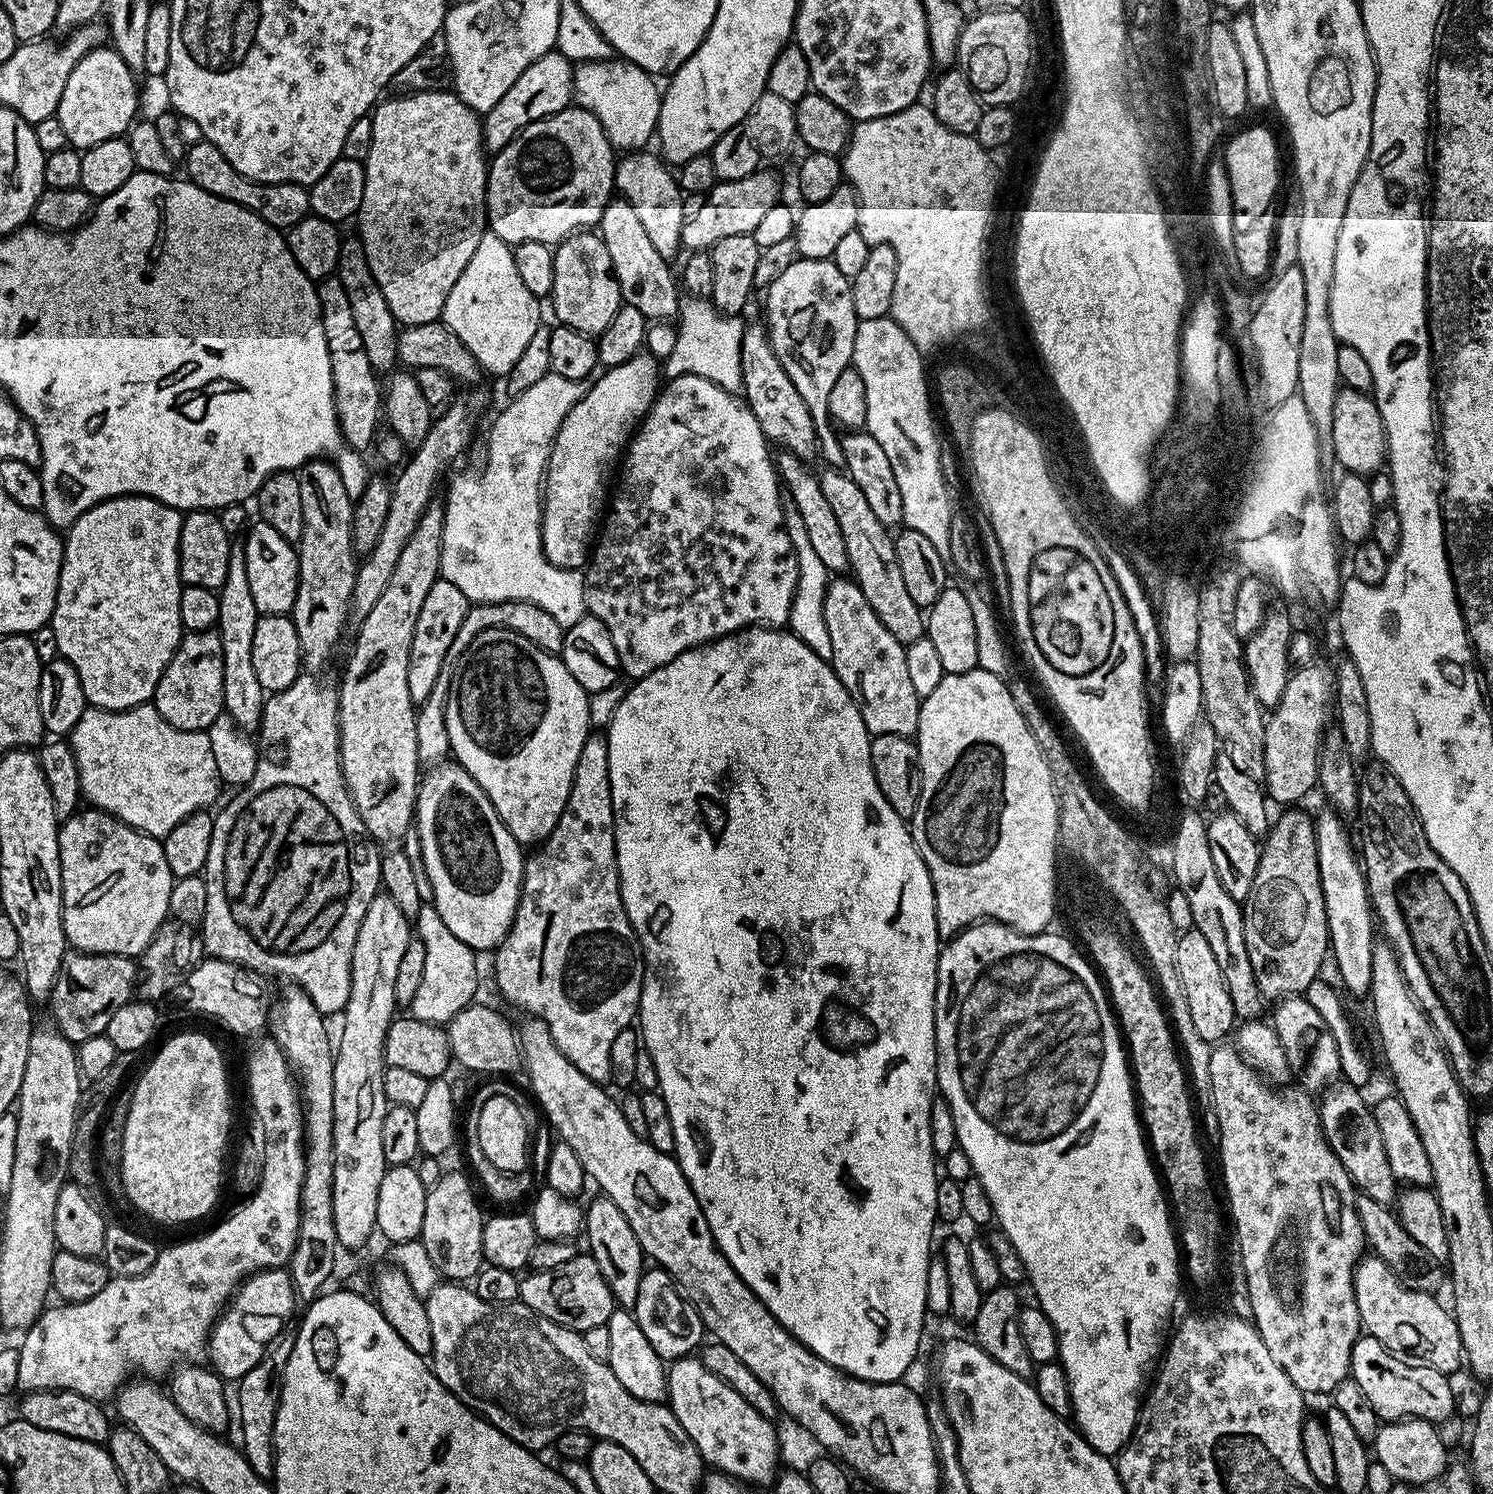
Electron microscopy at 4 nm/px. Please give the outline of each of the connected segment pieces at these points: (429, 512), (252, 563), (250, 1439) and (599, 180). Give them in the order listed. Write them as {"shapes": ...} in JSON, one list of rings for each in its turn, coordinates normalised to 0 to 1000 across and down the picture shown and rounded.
{"shapes":[[[[290,336],[283,344],[282,348],[279,349],[277,354],[277,357],[275,357],[274,362],[272,363],[269,373],[267,373],[267,378],[265,379],[261,388],[259,390],[259,394],[254,398],[253,403],[251,405],[251,408],[248,408],[245,415],[242,416],[241,419],[238,421],[238,429],[236,431],[236,437],[233,439],[233,445],[230,447],[230,453],[226,455],[226,463],[228,465],[228,512],[229,513],[229,518],[233,527],[233,531],[236,532],[236,536],[245,553],[246,559],[255,566],[260,565],[262,562],[265,562],[265,564],[270,563],[273,556],[277,554],[279,546],[279,529],[283,521],[283,512],[280,507],[280,489],[279,488],[280,474],[275,467],[275,459],[272,457],[272,451],[275,448],[275,432],[277,430],[277,419],[280,419],[280,411],[283,411],[283,403],[285,403],[285,398],[288,398],[288,392],[291,392],[291,390],[295,388],[295,377],[296,376],[297,354],[297,338],[295,336]]],[[[176,349],[170,351],[165,354],[166,362],[162,364],[165,373],[165,387],[167,387],[167,398],[170,398],[170,406],[177,412],[195,410],[201,386],[199,367],[192,360],[189,360],[184,352]]],[[[188,896],[177,906],[175,912],[170,914],[161,924],[161,929],[157,932],[157,940],[161,942],[161,961],[163,963],[162,971],[165,979],[170,984],[170,987],[177,989],[182,989],[185,985],[185,969],[184,968],[184,952],[185,944],[188,940],[188,931],[190,927],[192,912],[194,912],[194,906],[197,904],[197,896]]],[[[381,71],[374,76],[364,78],[353,83],[336,102],[329,105],[326,132],[326,152],[344,165],[350,162],[372,165],[384,155],[399,153],[403,146],[403,141],[411,131],[413,106],[401,79],[392,72]]]]}

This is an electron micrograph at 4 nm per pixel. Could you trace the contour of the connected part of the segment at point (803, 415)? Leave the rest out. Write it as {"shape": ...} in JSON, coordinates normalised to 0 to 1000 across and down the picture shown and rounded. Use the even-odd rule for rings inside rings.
{"shape":[[[502,216],[498,221],[498,258],[497,260],[498,267],[501,274],[508,280],[508,285],[510,288],[512,295],[522,299],[526,303],[530,303],[535,308],[544,309],[547,305],[547,284],[547,279],[543,277],[540,269],[537,269],[537,264],[532,261],[532,256],[529,256],[529,250],[521,242],[521,237],[518,237],[517,230],[514,228],[514,220],[511,216]]]}

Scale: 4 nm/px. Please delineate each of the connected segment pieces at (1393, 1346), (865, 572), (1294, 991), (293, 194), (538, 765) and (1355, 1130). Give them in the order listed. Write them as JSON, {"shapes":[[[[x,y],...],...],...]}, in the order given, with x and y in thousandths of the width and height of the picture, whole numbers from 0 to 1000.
{"shapes":[[[[916,839],[908,847],[907,863],[913,891],[932,905],[940,905],[946,911],[968,920],[973,920],[981,907],[975,880],[970,878],[958,865],[942,862],[921,839]]],[[[550,315],[548,321],[551,331],[553,331],[553,336],[556,336],[559,345],[561,346],[561,353],[564,354],[564,361],[567,362],[570,385],[577,398],[580,398],[580,403],[583,403],[585,411],[588,411],[591,419],[593,419],[593,422],[596,422],[596,424],[599,424],[599,427],[601,427],[604,432],[615,430],[620,426],[620,412],[607,396],[604,381],[601,379],[598,357],[591,349],[588,349],[585,341],[580,337],[577,328],[575,328],[575,323],[570,321],[567,315],[562,315]]],[[[868,539],[863,540],[858,543],[860,544],[855,549],[854,547],[849,559],[845,562],[840,593],[837,593],[837,598],[832,604],[835,639],[837,639],[837,647],[840,647],[840,655],[843,657],[844,665],[852,671],[873,665],[875,661],[885,653],[884,647],[886,647],[887,642],[889,643],[891,640],[888,604],[881,568],[881,550],[878,546],[876,547],[869,541]]],[[[135,93],[128,97],[122,105],[122,109],[125,114],[125,120],[128,120],[130,124],[138,127],[141,130],[147,131],[150,134],[157,135],[175,146],[184,153],[192,154],[196,153],[200,147],[207,144],[206,126],[202,123],[176,123],[172,120],[165,120],[143,96]]],[[[341,420],[323,422],[305,445],[299,470],[299,491],[302,505],[323,526],[334,548],[336,548],[339,556],[344,558],[349,566],[364,566],[376,548],[387,505],[390,505],[390,499],[395,492],[395,468],[395,464],[387,459],[384,451],[379,448],[373,437],[363,435],[355,427]]],[[[895,724],[883,734],[884,755],[894,770],[896,778],[904,786],[906,793],[913,800],[920,802],[924,806],[934,807],[936,800],[936,790],[932,784],[931,777],[928,775],[926,764],[926,756],[920,748],[917,737],[914,737],[914,732],[907,726]]]]}

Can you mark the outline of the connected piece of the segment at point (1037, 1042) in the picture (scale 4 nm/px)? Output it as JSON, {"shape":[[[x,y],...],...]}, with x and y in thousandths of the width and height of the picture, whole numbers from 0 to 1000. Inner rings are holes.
{"shape":[[[666,617],[652,618],[651,620],[647,621],[645,624],[637,627],[637,629],[630,634],[630,643],[628,644],[628,649],[627,650],[627,727],[629,733],[635,737],[636,746],[639,746],[640,765],[649,775],[650,780],[651,781],[651,786],[656,789],[658,794],[660,794],[660,799],[663,799],[663,807],[664,808],[664,813],[666,819],[668,820],[669,824],[672,825],[674,829],[676,829],[679,837],[682,837],[682,842],[685,842],[685,847],[686,848],[688,861],[691,861],[691,865],[694,867],[694,868],[693,868],[693,872],[701,880],[701,882],[703,882],[706,890],[710,895],[709,912],[710,915],[713,916],[713,919],[715,923],[715,930],[717,930],[717,936],[718,936],[717,950],[719,951],[720,955],[722,956],[723,961],[726,962],[727,966],[730,968],[733,968],[733,971],[735,971],[739,975],[745,976],[755,968],[756,963],[758,962],[758,958],[760,957],[761,950],[764,946],[765,935],[767,934],[768,927],[770,924],[770,919],[772,918],[773,914],[778,910],[778,906],[780,904],[781,892],[783,891],[782,886],[785,884],[785,875],[787,874],[788,869],[790,867],[792,838],[789,835],[789,827],[786,824],[786,817],[784,813],[784,806],[781,803],[781,798],[778,795],[778,788],[773,781],[773,776],[770,773],[770,768],[768,765],[767,758],[765,757],[764,748],[762,746],[762,736],[760,733],[759,721],[757,720],[756,707],[754,706],[754,697],[752,695],[748,681],[745,678],[745,674],[743,670],[743,666],[740,659],[738,658],[737,654],[735,653],[735,649],[730,645],[729,641],[725,639],[723,634],[721,635],[722,635],[721,635],[714,627],[707,627],[707,625],[705,624],[705,622],[696,624],[695,627],[688,627],[684,624],[680,624],[678,621],[675,621],[672,618]]]}

